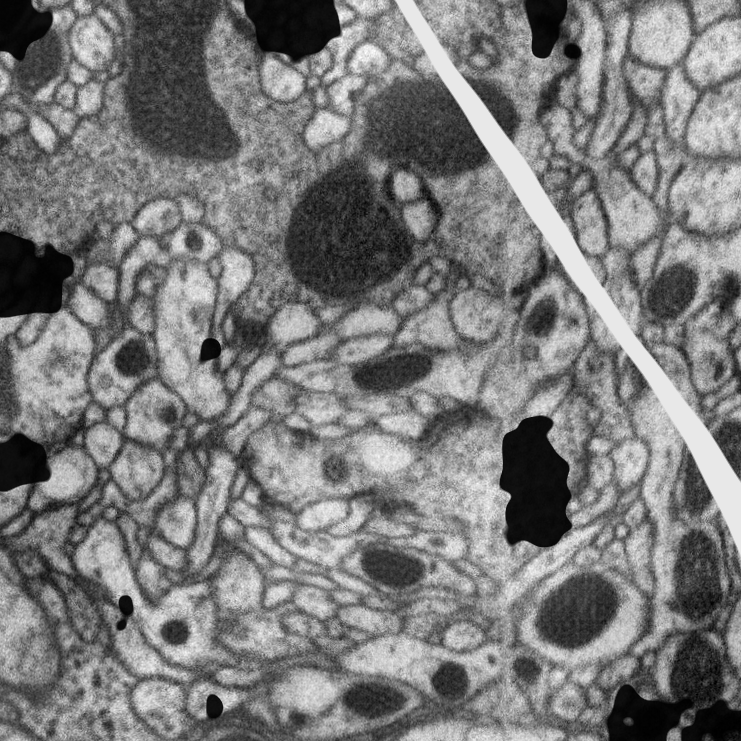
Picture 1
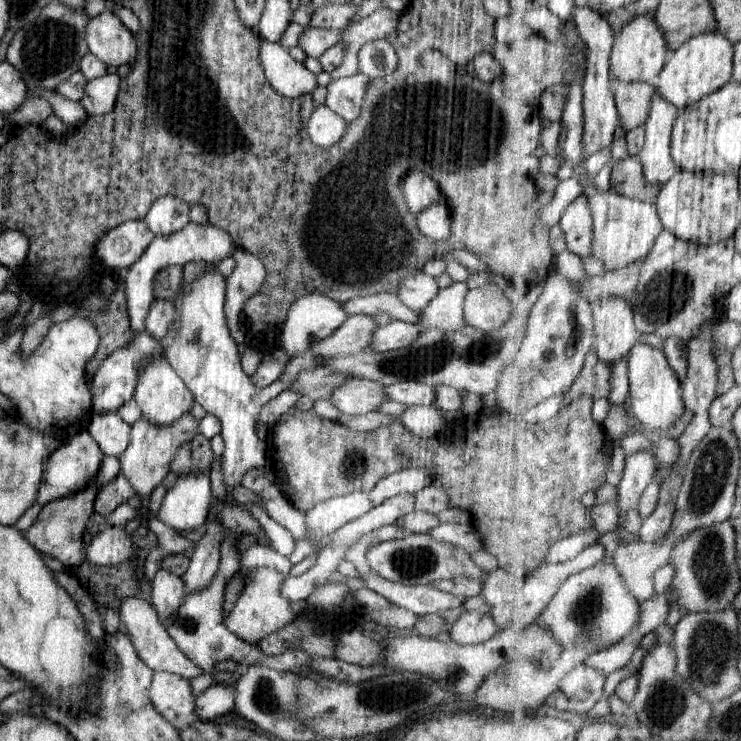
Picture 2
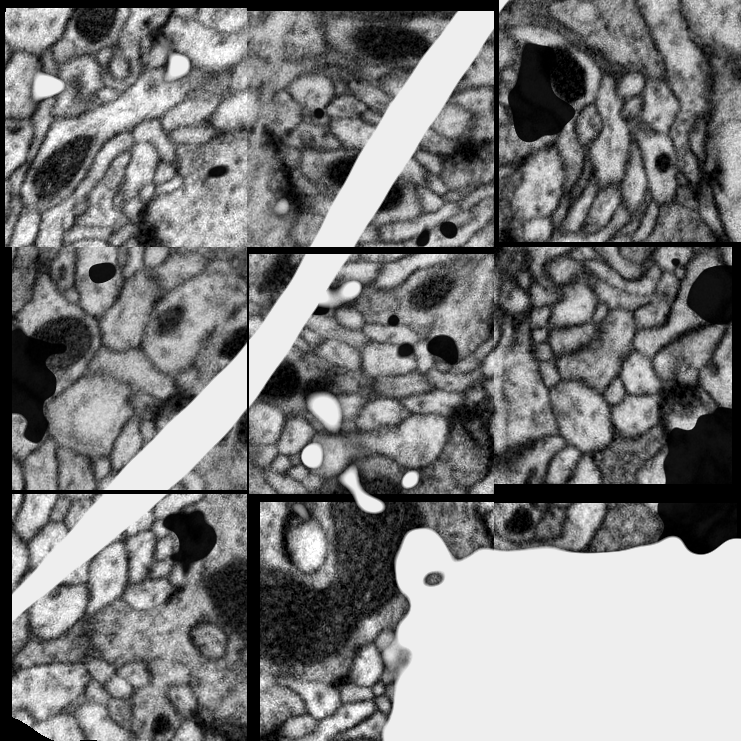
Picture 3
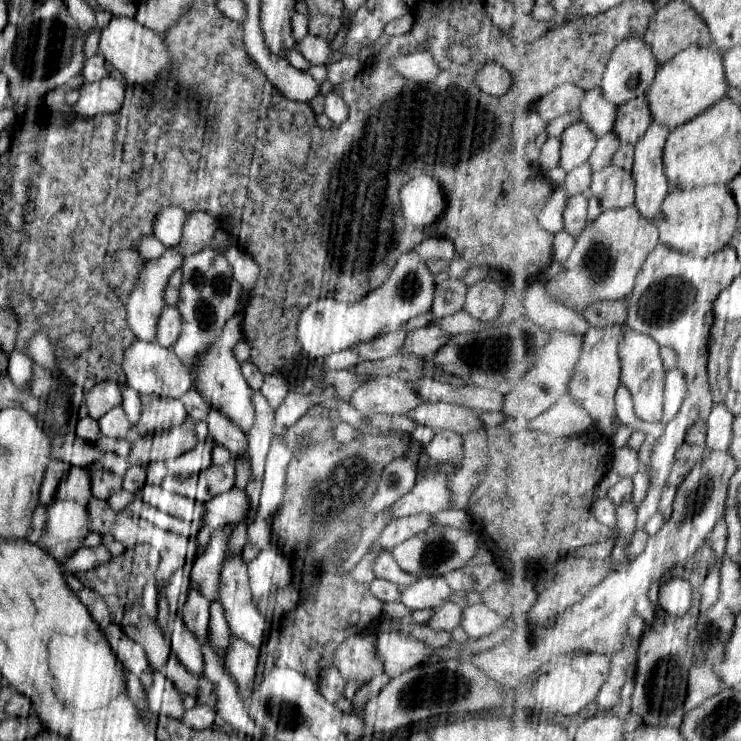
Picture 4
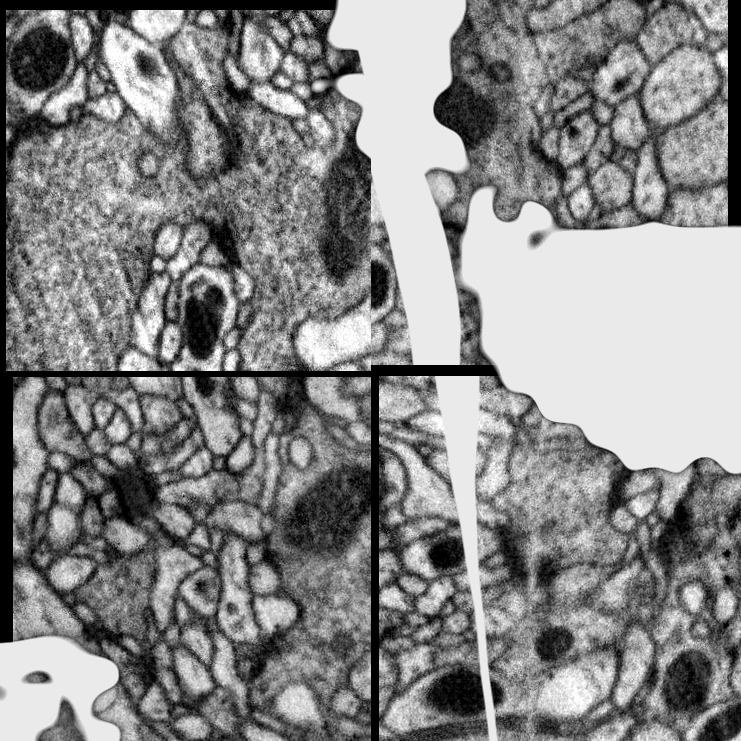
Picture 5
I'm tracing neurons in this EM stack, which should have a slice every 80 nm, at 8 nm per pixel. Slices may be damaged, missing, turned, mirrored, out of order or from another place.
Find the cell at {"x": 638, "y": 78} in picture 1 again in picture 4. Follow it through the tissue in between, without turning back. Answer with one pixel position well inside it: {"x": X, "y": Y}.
{"x": 634, "y": 119}

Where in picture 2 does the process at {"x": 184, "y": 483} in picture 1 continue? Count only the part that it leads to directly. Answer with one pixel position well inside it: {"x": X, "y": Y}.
{"x": 194, "y": 457}

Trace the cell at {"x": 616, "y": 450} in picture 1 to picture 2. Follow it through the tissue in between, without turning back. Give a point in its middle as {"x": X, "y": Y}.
{"x": 641, "y": 467}

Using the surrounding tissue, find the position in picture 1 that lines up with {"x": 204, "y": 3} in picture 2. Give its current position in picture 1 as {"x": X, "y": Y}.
{"x": 194, "y": 8}

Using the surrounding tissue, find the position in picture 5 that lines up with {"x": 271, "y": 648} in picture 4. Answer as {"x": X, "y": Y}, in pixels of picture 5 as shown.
{"x": 274, "y": 656}

